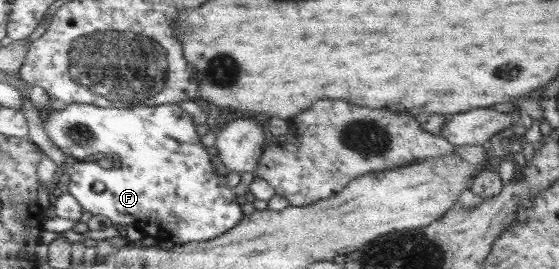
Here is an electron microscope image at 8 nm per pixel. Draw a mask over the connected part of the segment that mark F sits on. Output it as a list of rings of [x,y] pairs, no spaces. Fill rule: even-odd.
[[[56,102],[55,108],[50,110],[41,111],[41,117],[43,120],[43,128],[46,130],[50,141],[54,145],[58,146],[65,154],[70,156],[70,158],[77,159],[70,168],[64,169],[64,171],[70,176],[69,190],[78,200],[83,204],[83,207],[92,212],[94,215],[104,214],[104,216],[109,216],[113,221],[115,226],[120,226],[120,224],[130,224],[134,226],[139,231],[139,235],[144,235],[149,241],[155,241],[158,245],[184,245],[192,241],[207,241],[214,237],[219,237],[220,235],[228,232],[228,230],[234,228],[238,225],[242,218],[242,208],[240,204],[236,202],[236,196],[234,196],[234,188],[228,186],[226,178],[216,174],[213,164],[210,164],[210,154],[206,154],[206,148],[202,146],[202,142],[198,140],[196,136],[196,128],[192,124],[192,118],[180,110],[180,105],[178,103],[169,103],[160,106],[137,106],[128,108],[108,108],[101,107],[100,105],[86,104],[86,103],[74,103],[74,104],[60,104]],[[100,152],[113,156],[119,156],[122,161],[122,167],[106,169],[102,168],[97,160],[93,157]]]

